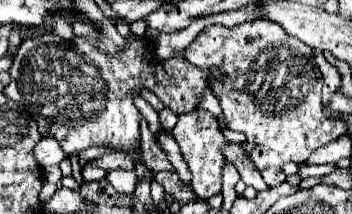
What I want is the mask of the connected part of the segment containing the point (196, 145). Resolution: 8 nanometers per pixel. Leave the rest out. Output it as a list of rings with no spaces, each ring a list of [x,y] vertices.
[[[195,108],[191,112],[179,114],[179,122],[173,128],[173,136],[183,150],[183,158],[191,172],[191,188],[199,198],[211,198],[213,194],[221,192],[221,172],[227,164],[227,158],[223,154],[223,148],[229,144],[229,140],[223,136],[221,128],[217,126],[217,120],[213,114],[209,114],[203,108]]]

